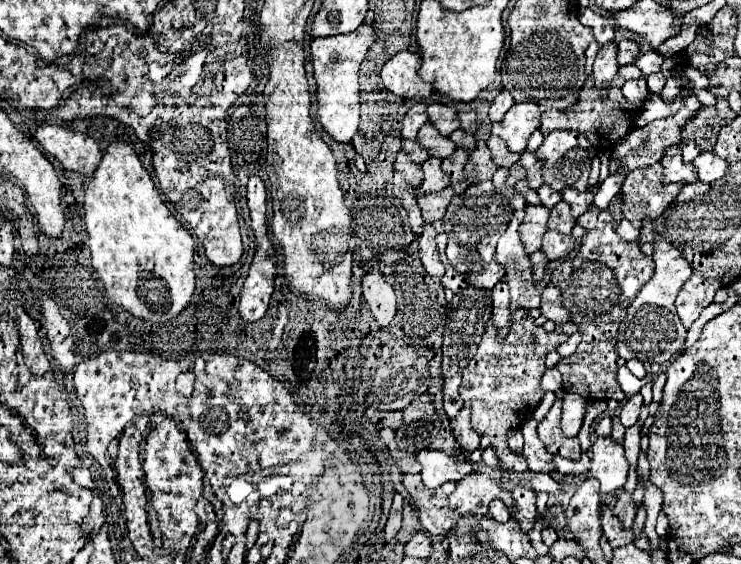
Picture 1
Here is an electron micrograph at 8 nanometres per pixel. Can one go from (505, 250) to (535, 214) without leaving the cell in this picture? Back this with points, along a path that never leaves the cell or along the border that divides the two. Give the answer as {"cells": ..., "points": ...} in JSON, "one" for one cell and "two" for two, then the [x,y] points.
{"cells":"two","points":[[524,210],[525,215],[522,224],[519,226],[519,236],[521,242],[523,243],[524,251],[527,252],[527,254],[530,256]]}

